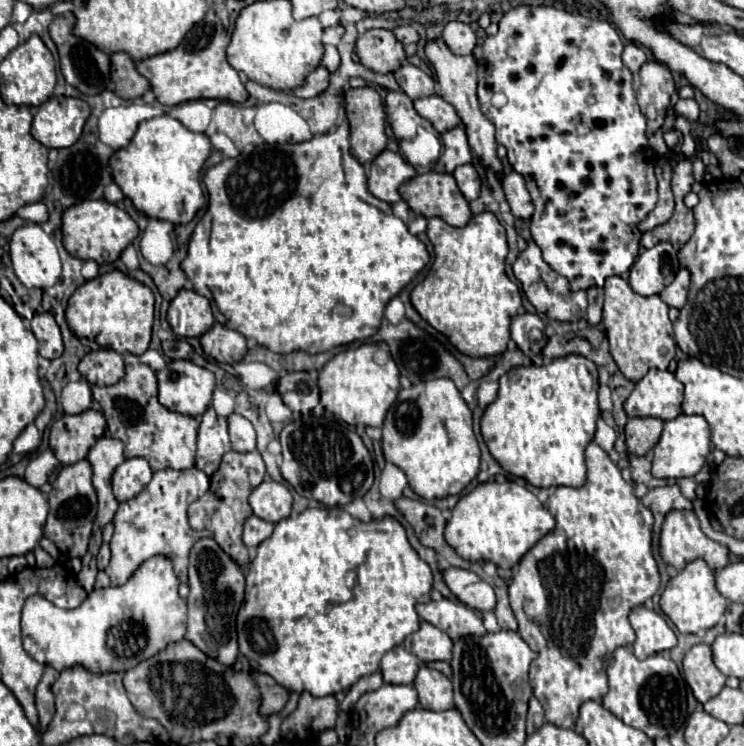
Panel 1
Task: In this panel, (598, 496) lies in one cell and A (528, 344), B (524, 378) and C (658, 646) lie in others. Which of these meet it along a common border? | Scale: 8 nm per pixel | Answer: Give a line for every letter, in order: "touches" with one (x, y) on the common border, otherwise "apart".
A: apart
B: touches (586, 472)
C: touches (631, 623)

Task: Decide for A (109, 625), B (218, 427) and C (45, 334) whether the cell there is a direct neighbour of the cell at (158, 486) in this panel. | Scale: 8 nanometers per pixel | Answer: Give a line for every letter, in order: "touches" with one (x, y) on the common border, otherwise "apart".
A: touches (146, 560)
B: touches (202, 471)
C: apart

